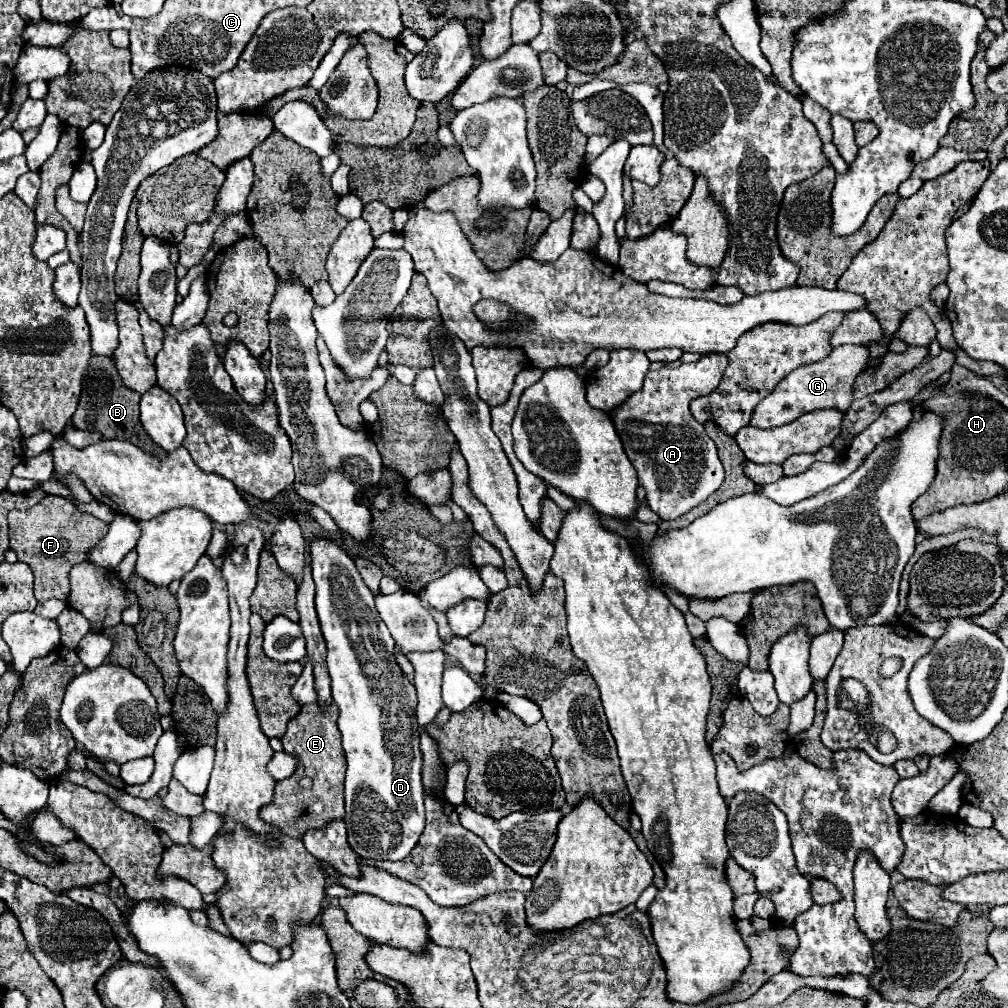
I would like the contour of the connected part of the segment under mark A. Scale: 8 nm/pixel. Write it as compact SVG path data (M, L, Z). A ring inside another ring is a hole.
M724 353L702 355L698 363L648 371L640 391L630 395L620 407L610 411L616 433L620 435L626 455L638 471L640 485L646 489L646 501L662 521L678 519L702 501L706 501L724 481L724 469L718 459L714 441L706 435L690 413L690 401L712 393L718 387L728 357Z

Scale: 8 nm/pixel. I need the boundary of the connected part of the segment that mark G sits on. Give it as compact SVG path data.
M844 345L832 349L832 353L816 363L802 365L794 369L784 381L778 383L778 387L754 409L754 415L750 419L752 427L758 429L772 429L786 423L796 421L800 415L816 409L838 409L846 411L850 403L854 401L854 379L864 369L868 361L868 349L864 345Z

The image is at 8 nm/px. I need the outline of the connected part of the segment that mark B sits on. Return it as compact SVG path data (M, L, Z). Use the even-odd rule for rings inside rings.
M84 375L82 377L82 395L78 409L72 417L72 425L76 429L88 429L88 431L100 431L104 439L126 439L138 447L144 445L144 451L164 457L166 453L156 447L148 435L144 433L140 421L138 421L138 403L140 393L126 387L120 379L120 375Z

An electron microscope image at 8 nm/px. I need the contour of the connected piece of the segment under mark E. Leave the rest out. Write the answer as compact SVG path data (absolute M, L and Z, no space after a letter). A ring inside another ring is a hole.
M316 703L304 705L300 715L296 715L296 719L288 723L288 731L282 737L284 751L296 755L300 763L292 777L276 783L276 803L272 803L272 807L264 807L260 815L264 815L264 821L276 823L284 831L284 835L292 835L294 839L302 839L308 829L320 829L332 821L344 819L346 759L336 719L338 707L334 703L330 707L320 707ZM302 777L312 777L310 789L302 789L298 785Z

